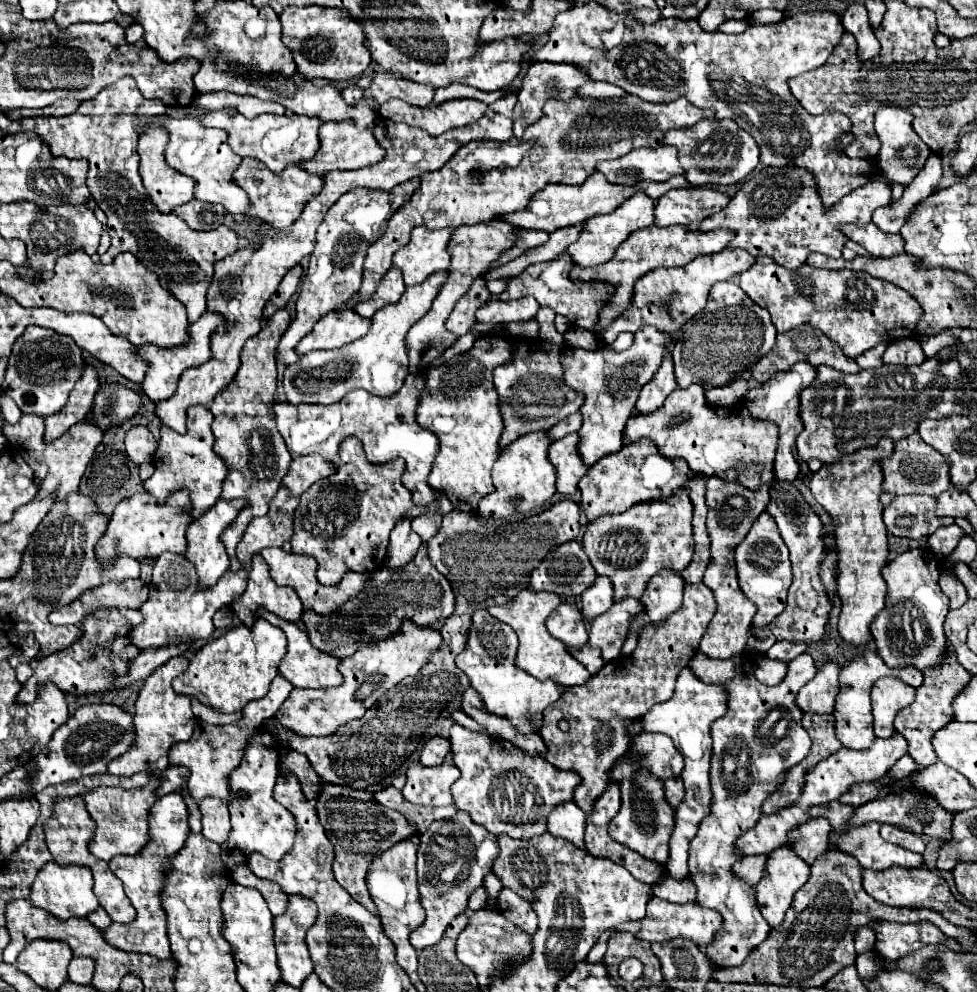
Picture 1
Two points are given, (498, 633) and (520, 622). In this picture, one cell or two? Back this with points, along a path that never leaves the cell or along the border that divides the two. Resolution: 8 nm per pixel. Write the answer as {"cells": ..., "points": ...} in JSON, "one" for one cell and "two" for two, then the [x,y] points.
{"cells":"two","points":[[488,610],[492,617],[496,617],[502,623],[508,624],[516,632],[519,639],[515,660],[517,668],[523,669],[534,677]]}

